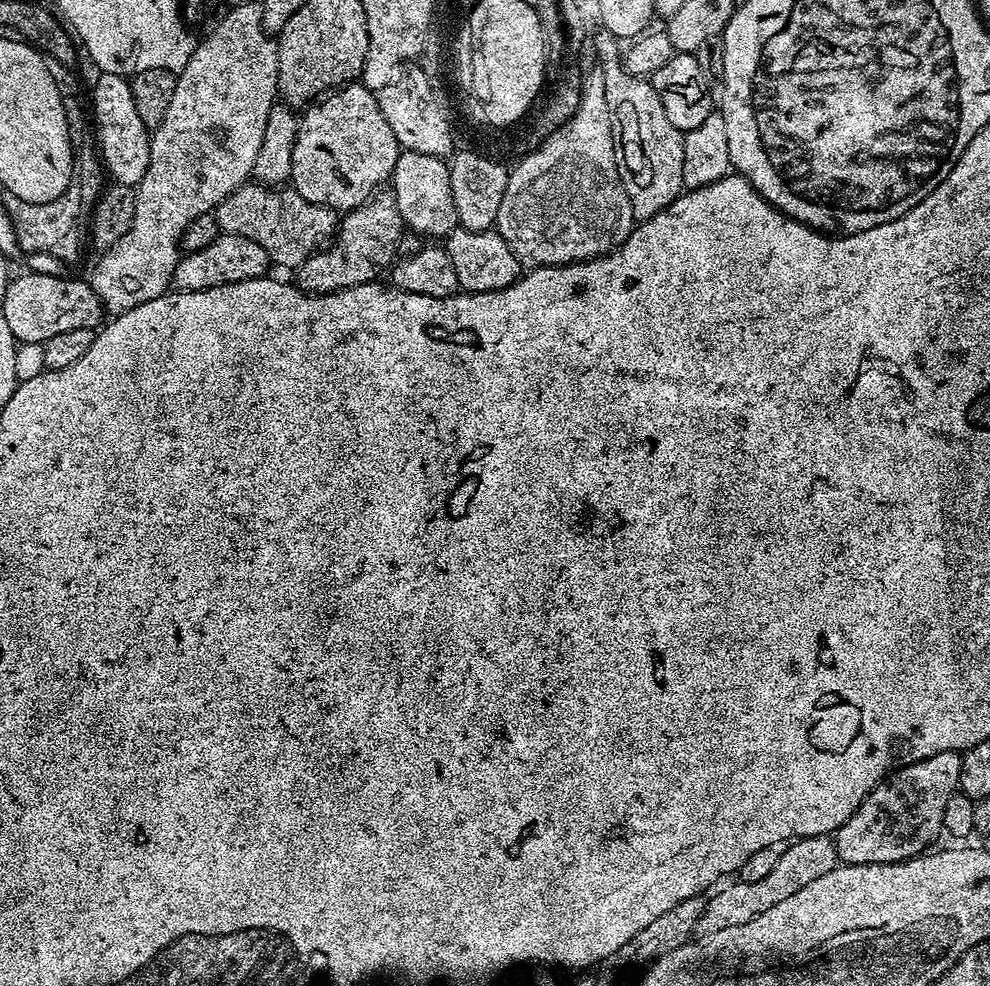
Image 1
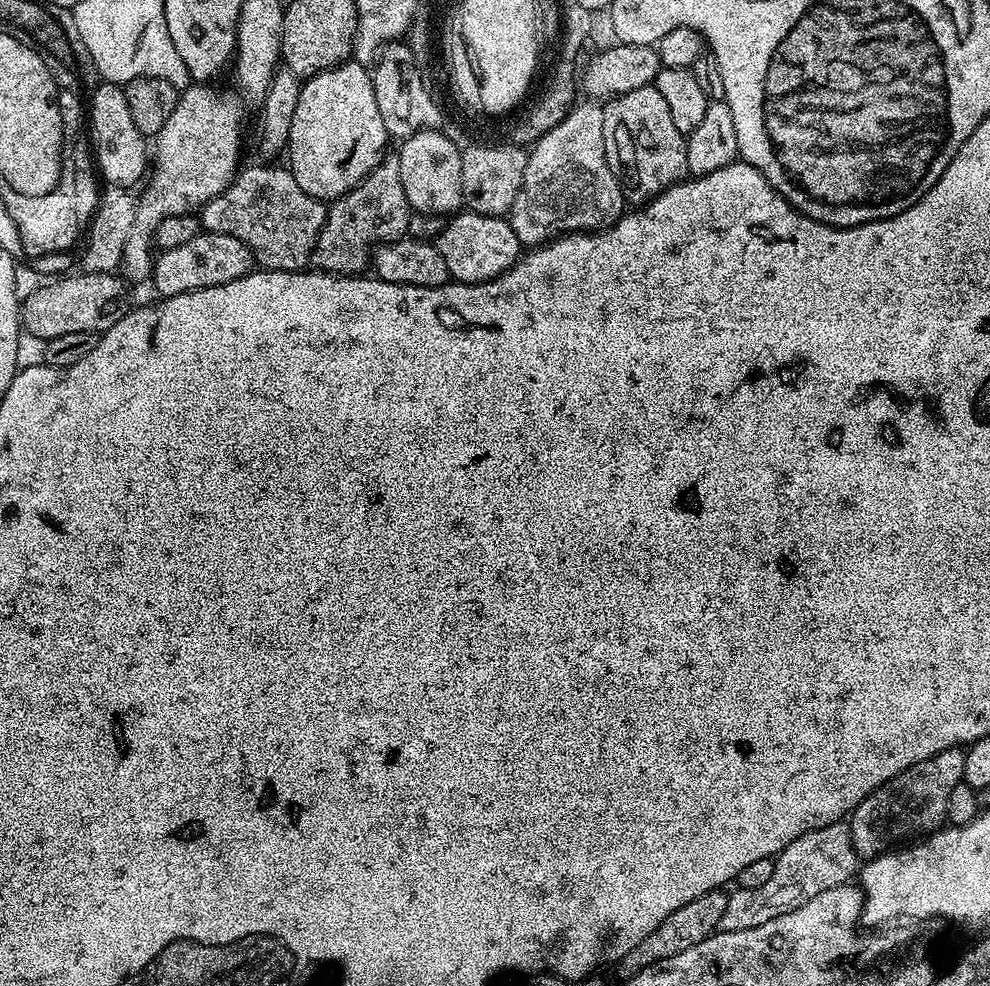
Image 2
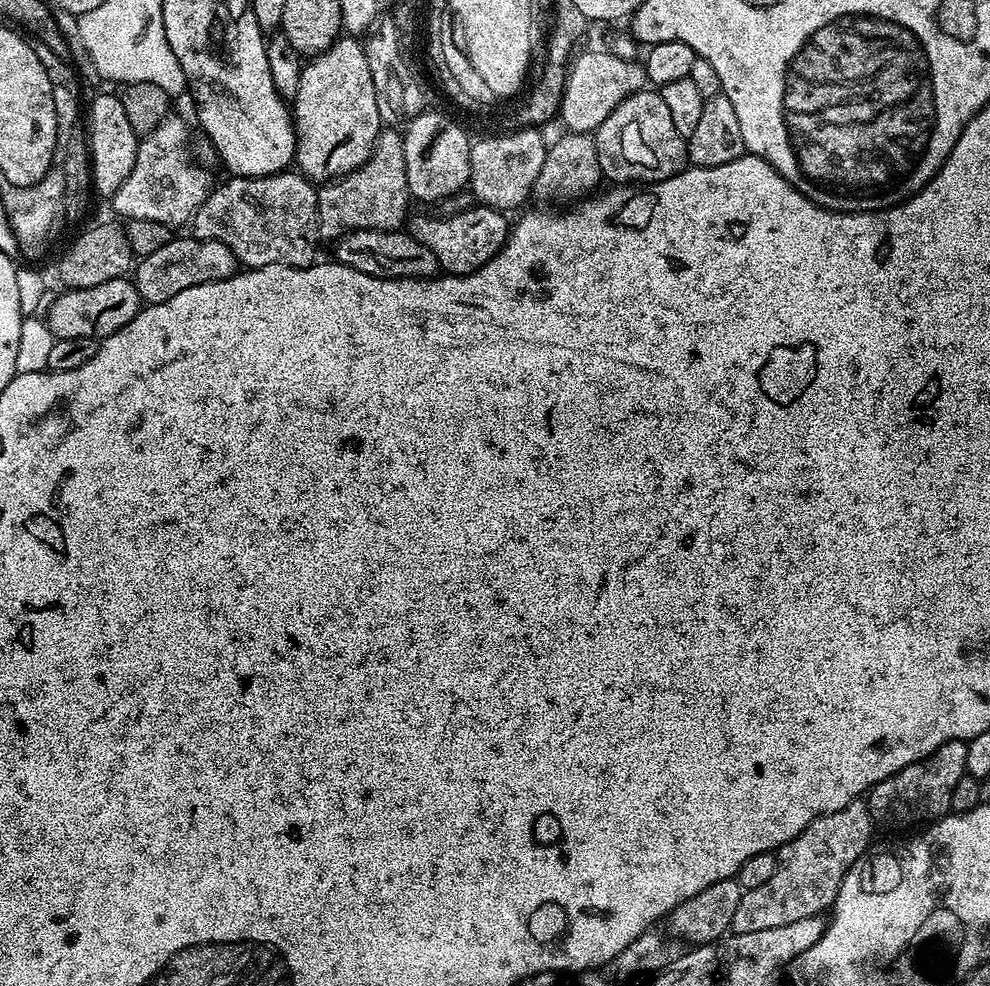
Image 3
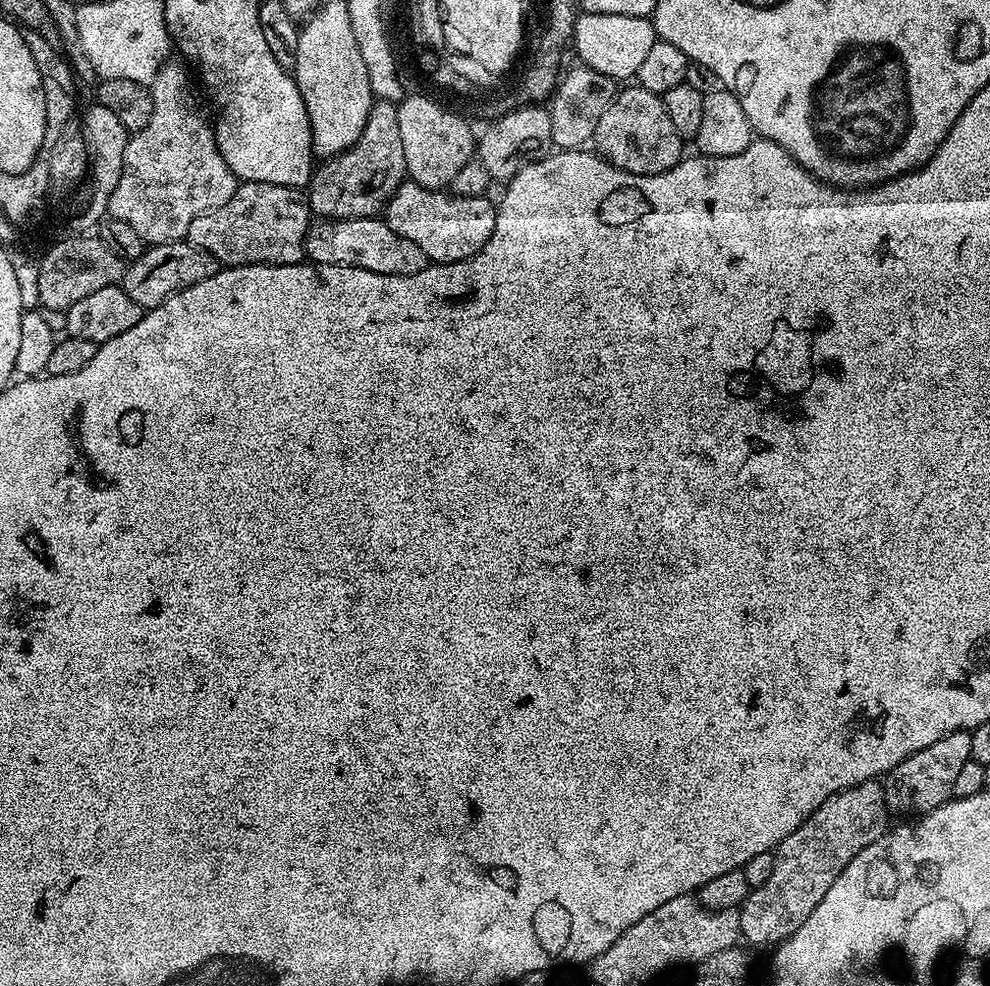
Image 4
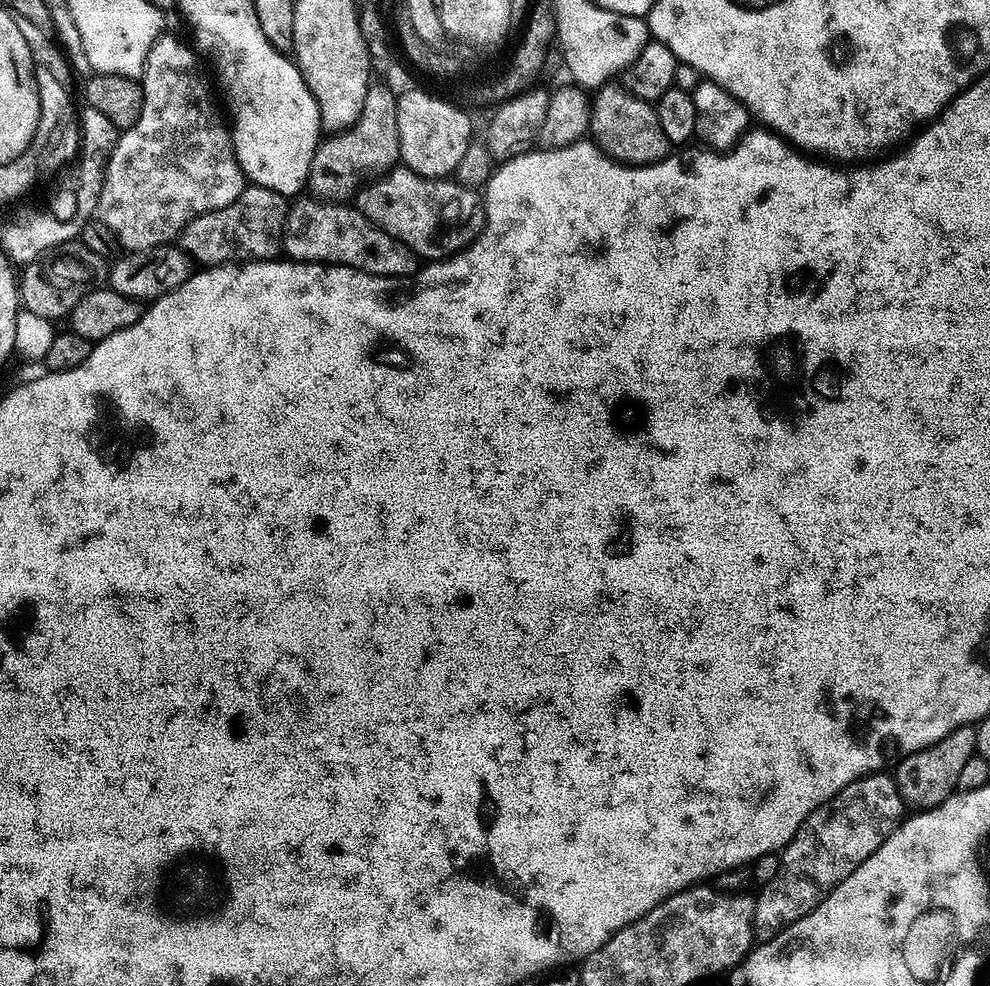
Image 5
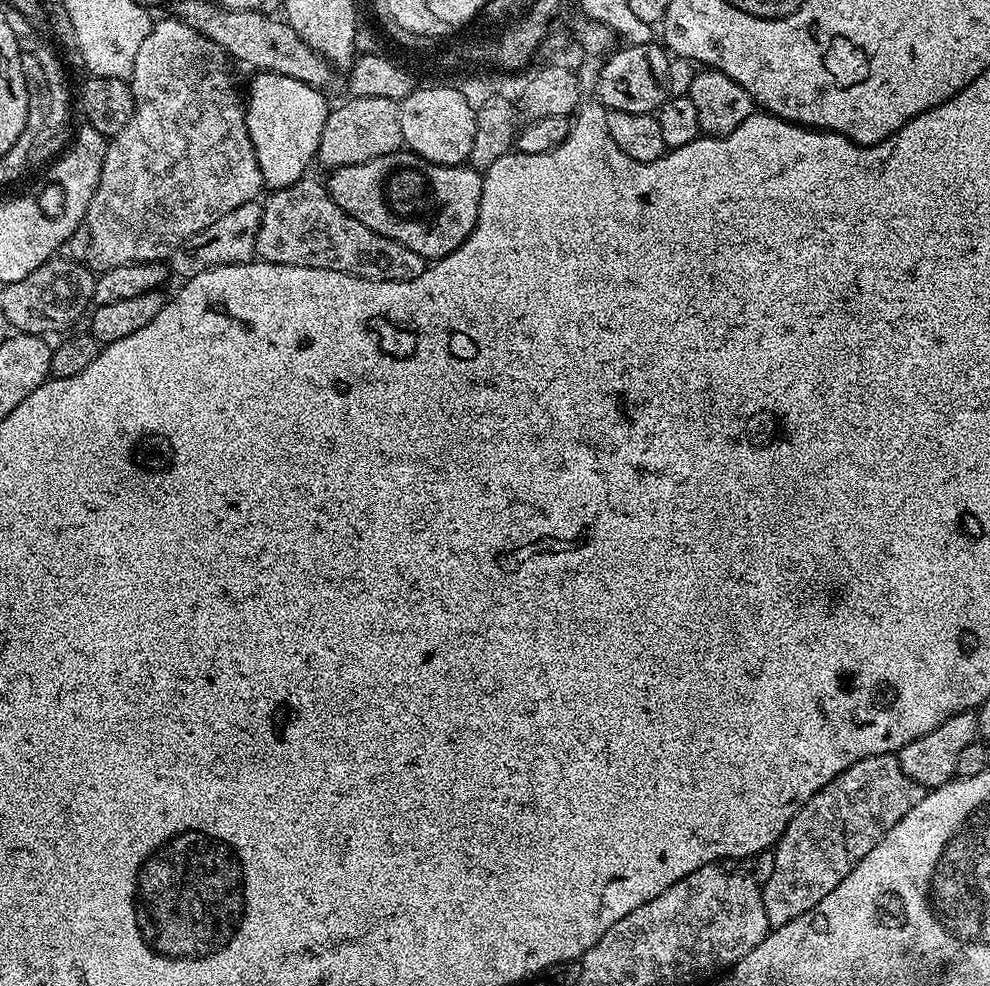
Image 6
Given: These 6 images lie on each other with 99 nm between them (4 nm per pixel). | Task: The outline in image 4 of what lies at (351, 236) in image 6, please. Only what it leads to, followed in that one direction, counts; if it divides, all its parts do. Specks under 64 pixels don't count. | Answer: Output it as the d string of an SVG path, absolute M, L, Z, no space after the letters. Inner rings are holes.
M367 216L349 220L317 219L309 223L308 233L304 238L305 257L316 266L341 266L349 264L362 270L374 270L378 274L391 276L413 276L427 268L430 261L421 248L410 238L394 234L383 219Z

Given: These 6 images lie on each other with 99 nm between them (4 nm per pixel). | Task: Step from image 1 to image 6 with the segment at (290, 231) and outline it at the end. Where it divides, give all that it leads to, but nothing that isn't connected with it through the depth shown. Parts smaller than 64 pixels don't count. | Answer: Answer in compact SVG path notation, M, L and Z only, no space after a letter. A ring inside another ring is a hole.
M256 200L246 202L246 206L238 206L238 210L230 210L230 214L218 218L218 222L206 226L206 230L198 230L186 242L182 242L173 250L170 257L170 268L180 278L197 276L209 272L211 268L227 268L229 266L244 266L248 259L256 256L256 239L258 226L262 222L263 207Z

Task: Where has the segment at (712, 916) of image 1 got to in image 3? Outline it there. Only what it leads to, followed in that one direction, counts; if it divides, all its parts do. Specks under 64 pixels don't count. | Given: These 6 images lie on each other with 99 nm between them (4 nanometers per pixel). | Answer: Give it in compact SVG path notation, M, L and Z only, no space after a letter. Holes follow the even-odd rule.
M863 799L852 800L846 806L842 806L842 810L819 816L817 820L810 822L810 826L802 830L802 834L798 834L778 849L776 869L770 882L745 891L742 902L738 902L738 911L734 914L731 931L754 934L754 930L772 930L774 926L790 926L790 922L798 922L798 918L810 918L827 913L836 903L836 895L842 886L844 875L873 843L872 824L874 825L874 817Z

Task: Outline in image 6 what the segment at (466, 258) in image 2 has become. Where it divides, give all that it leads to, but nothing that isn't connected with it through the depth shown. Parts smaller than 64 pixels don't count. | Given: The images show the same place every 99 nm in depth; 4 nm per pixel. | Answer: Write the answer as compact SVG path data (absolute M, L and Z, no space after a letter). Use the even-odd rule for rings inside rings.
M401 150L394 154L386 154L373 160L367 160L361 164L355 164L354 166L333 168L327 175L326 187L328 197L342 210L346 210L346 214L350 214L350 218L358 218L358 222L362 222L362 226L370 226L370 230L374 230L378 234L386 234L386 238L394 238L398 242L410 246L410 250L414 250L414 254L424 257L425 261L428 262L441 260L443 256L448 256L454 250L458 250L458 246L462 246L462 242L468 239L469 234L471 234L474 226L478 222L478 210L482 202L482 194L484 193L484 177L475 168L469 166L461 166L458 164L431 164L429 160L422 159L415 152Z

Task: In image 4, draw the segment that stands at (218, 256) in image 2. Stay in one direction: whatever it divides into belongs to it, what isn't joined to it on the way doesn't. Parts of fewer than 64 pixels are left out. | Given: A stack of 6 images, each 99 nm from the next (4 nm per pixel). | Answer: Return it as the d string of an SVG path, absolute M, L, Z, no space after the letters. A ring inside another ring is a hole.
M187 239L175 240L169 244L153 244L138 259L125 267L122 286L138 306L145 310L156 308L166 298L210 278L220 271L222 265L206 250L188 243Z

